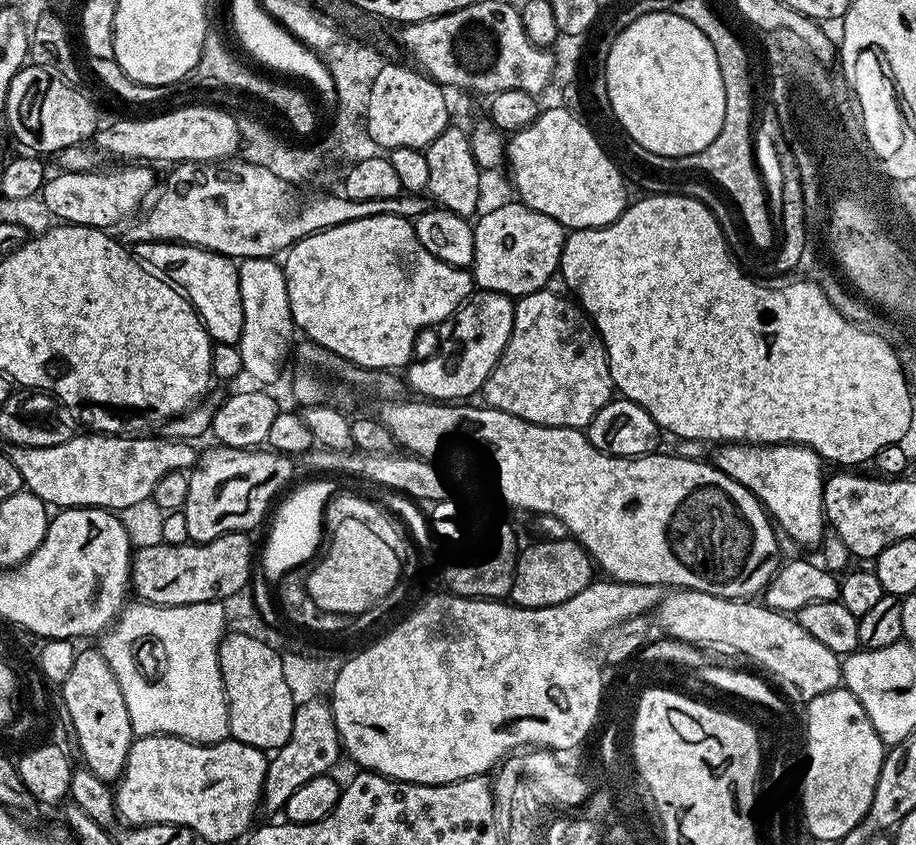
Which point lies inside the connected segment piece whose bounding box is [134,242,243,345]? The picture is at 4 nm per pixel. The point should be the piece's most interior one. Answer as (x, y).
(210, 281)

